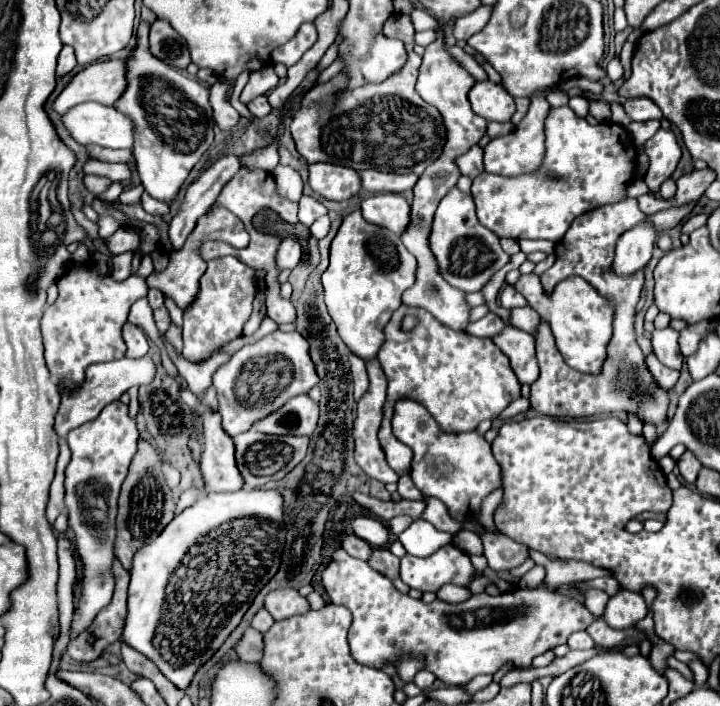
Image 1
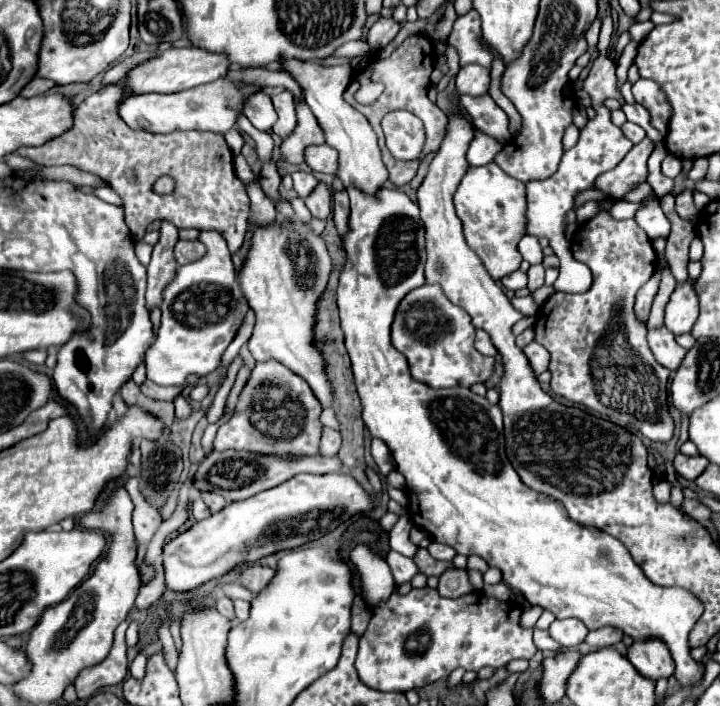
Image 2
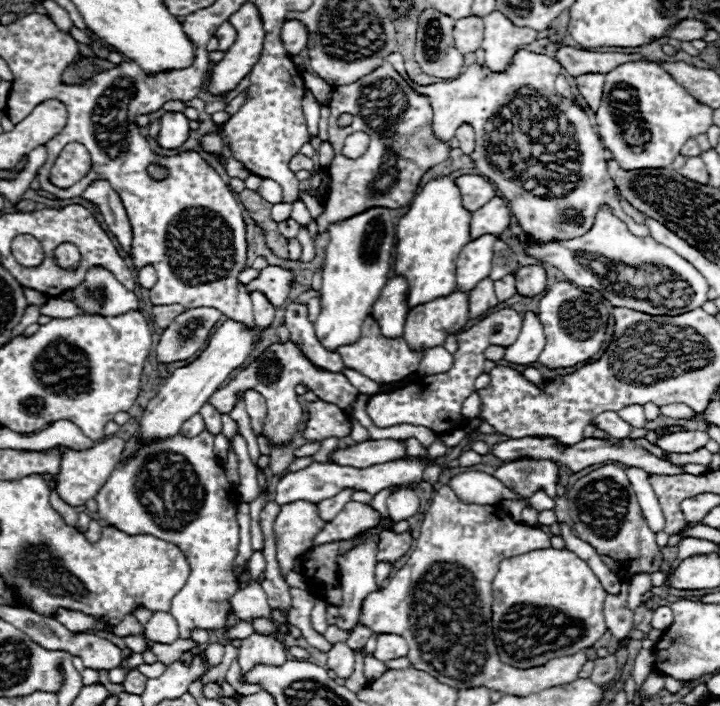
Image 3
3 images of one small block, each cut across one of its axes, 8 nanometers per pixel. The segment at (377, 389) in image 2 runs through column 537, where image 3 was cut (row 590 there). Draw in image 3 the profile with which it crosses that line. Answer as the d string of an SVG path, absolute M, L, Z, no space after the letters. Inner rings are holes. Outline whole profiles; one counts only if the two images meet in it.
M542 548L502 560L492 580L492 598L498 656L514 668L534 668L552 658L576 654L606 632L602 614L606 590L586 562L570 550ZM500 632L514 632L516 644L504 644L498 638Z

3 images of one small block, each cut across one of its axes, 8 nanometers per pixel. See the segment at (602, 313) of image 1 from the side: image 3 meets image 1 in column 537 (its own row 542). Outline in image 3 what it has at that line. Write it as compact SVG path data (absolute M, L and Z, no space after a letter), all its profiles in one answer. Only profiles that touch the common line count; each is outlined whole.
M299 500L281 506L274 520L274 538L282 574L292 570L292 562L312 546L314 534L318 534L322 526L324 522L318 518L316 504Z

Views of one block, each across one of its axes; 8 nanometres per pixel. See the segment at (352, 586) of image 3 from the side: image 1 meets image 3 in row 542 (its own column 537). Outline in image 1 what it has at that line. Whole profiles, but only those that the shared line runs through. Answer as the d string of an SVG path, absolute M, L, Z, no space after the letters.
M508 326L498 338L492 338L494 344L510 358L512 370L516 372L518 380L522 384L532 384L538 378L538 360L534 350L534 336L518 330L514 326Z

